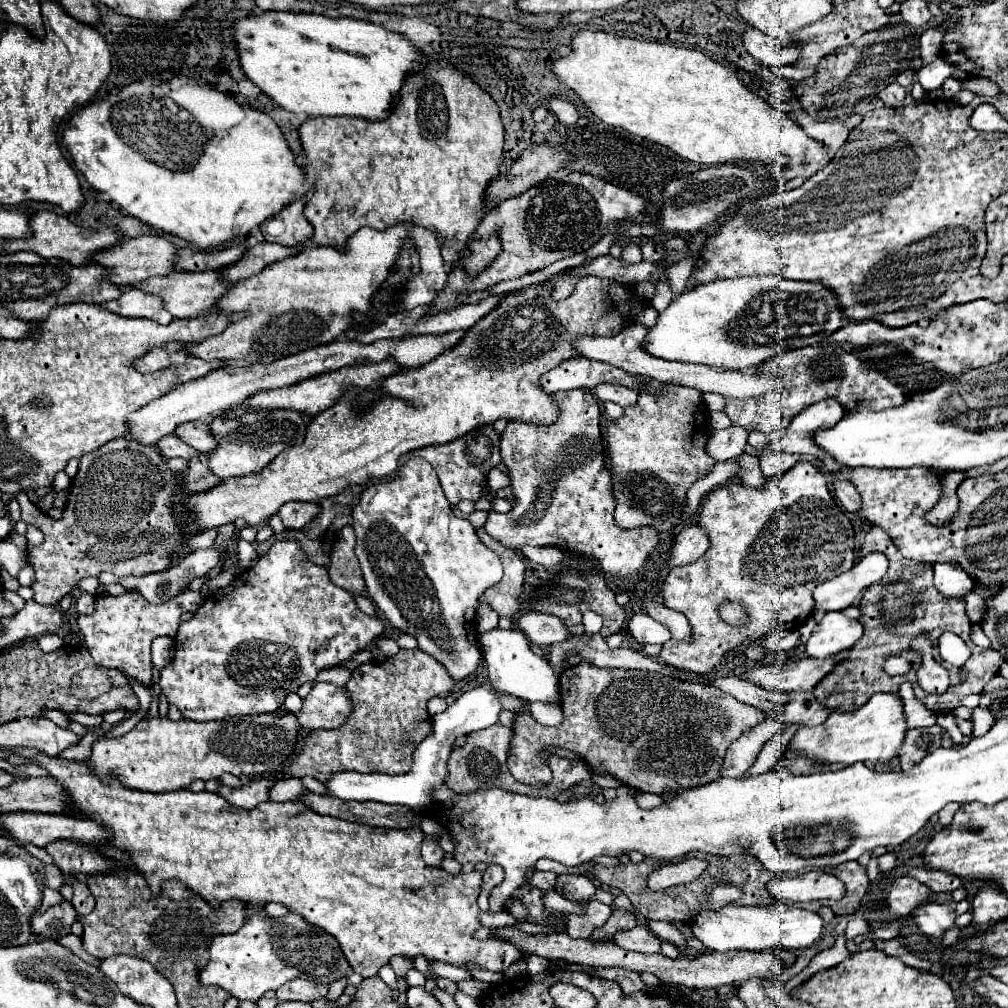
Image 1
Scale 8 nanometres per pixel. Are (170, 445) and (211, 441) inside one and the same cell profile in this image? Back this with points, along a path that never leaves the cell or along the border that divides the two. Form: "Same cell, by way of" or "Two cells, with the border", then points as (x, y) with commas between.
Two cells, with the border (175, 431), (187, 444), (189, 444), (189, 446), (192, 446), (193, 448), (195, 448), (195, 450), (198, 450), (200, 453)

